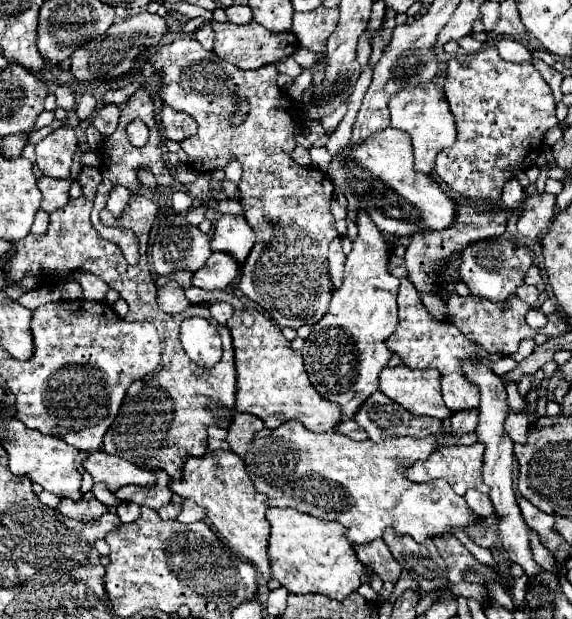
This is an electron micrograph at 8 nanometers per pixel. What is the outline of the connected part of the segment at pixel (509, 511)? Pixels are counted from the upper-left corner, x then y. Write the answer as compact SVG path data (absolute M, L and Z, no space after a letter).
M465 362L463 366L465 376L477 384L481 392L481 404L479 404L479 442L485 446L485 456L483 456L483 480L491 488L489 498L495 508L495 516L499 520L499 536L503 542L503 548L509 554L509 560L519 564L529 578L535 578L541 572L541 566L533 560L531 546L529 546L529 532L531 528L525 524L521 510L517 506L517 498L513 492L513 440L505 434L503 424L507 418L507 392L505 384L499 376L493 374L493 370L483 364L483 362Z

